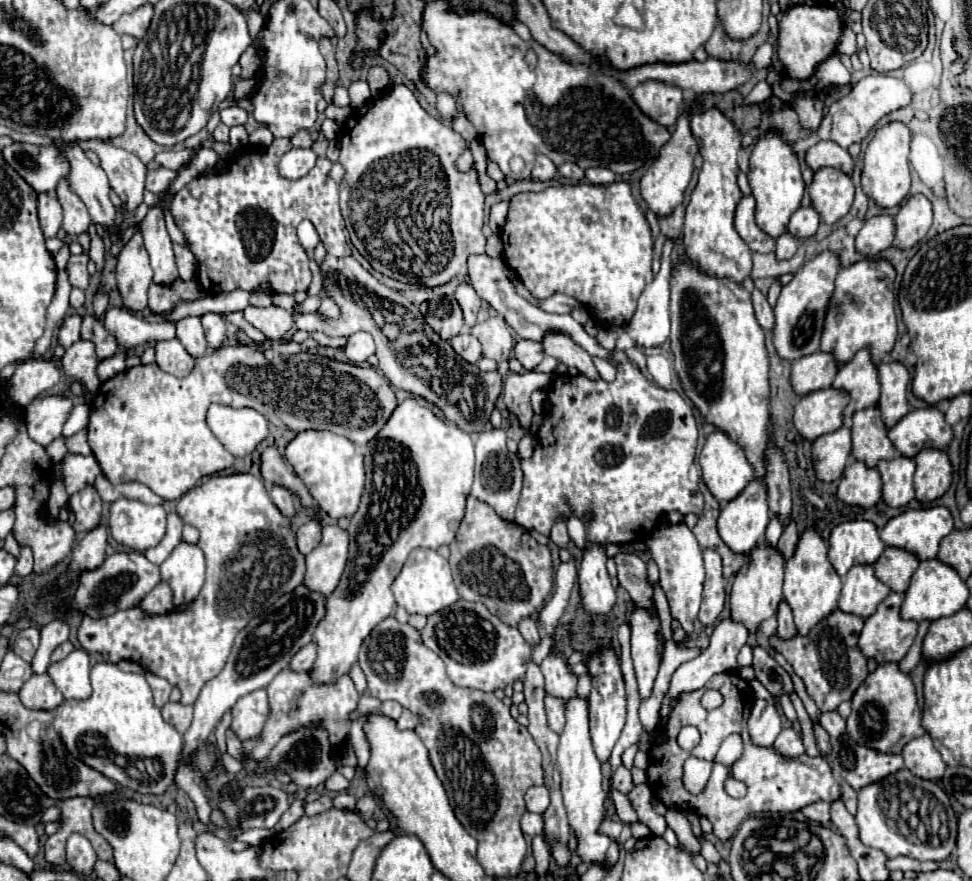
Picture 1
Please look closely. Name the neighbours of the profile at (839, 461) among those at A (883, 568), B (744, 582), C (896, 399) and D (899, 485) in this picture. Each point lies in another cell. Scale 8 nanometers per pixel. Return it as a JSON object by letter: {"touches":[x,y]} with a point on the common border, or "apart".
{"A":"apart","B":"apart","C":"apart","D":"apart"}

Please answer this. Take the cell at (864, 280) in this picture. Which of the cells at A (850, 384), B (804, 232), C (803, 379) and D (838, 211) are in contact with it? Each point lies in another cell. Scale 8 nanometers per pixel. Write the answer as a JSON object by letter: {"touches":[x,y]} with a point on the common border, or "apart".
{"A":{"touches":[856,353]},"B":"apart","C":{"touches":[831,355]},"D":"apart"}

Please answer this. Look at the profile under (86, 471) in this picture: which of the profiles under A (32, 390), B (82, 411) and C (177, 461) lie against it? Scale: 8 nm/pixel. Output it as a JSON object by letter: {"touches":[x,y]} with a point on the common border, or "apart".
{"A":"apart","B":"apart","C":{"touches":[97,463]}}

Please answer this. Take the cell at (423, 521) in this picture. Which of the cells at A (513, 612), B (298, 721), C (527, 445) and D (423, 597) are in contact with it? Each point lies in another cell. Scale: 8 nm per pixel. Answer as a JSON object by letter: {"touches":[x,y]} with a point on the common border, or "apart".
{"A":{"touches":[461,520]},"B":{"touches":[324,685]},"C":"apart","D":{"touches":[403,566]}}

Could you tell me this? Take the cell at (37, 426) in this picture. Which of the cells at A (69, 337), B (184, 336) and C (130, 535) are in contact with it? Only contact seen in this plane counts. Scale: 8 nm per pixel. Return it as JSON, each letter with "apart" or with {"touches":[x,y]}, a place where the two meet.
{"A":"apart","B":"apart","C":"apart"}

